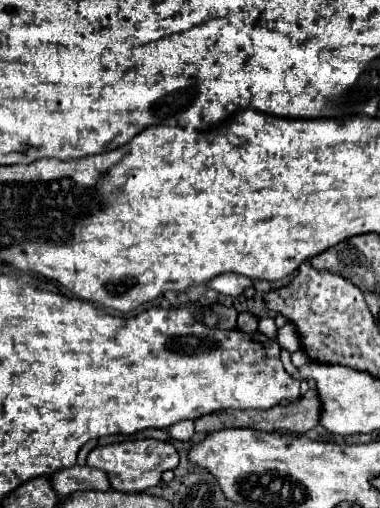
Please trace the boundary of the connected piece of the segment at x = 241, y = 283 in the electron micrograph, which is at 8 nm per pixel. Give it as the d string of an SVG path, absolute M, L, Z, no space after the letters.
M229 272L229 274L223 274L223 276L217 276L215 280L211 280L209 288L225 294L225 296L241 296L245 288L249 288L253 284L253 278L247 278L247 276L239 276L235 272Z

